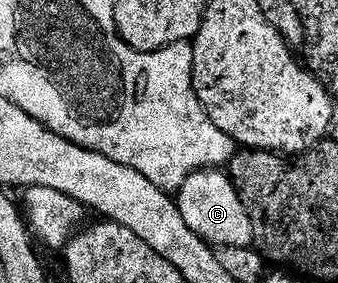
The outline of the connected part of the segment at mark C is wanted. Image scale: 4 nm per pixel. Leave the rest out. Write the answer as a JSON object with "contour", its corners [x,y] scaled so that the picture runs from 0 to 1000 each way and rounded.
{"contour":[[[624,594],[559,615],[538,661],[521,675],[521,710],[533,735],[533,763],[544,763],[544,792],[556,792],[556,806],[568,806],[568,820],[580,820],[580,834],[592,834],[601,855],[624,873],[710,876],[749,859],[746,792],[734,777],[734,749],[722,721],[710,721],[710,693],[686,650],[678,611]]]}

